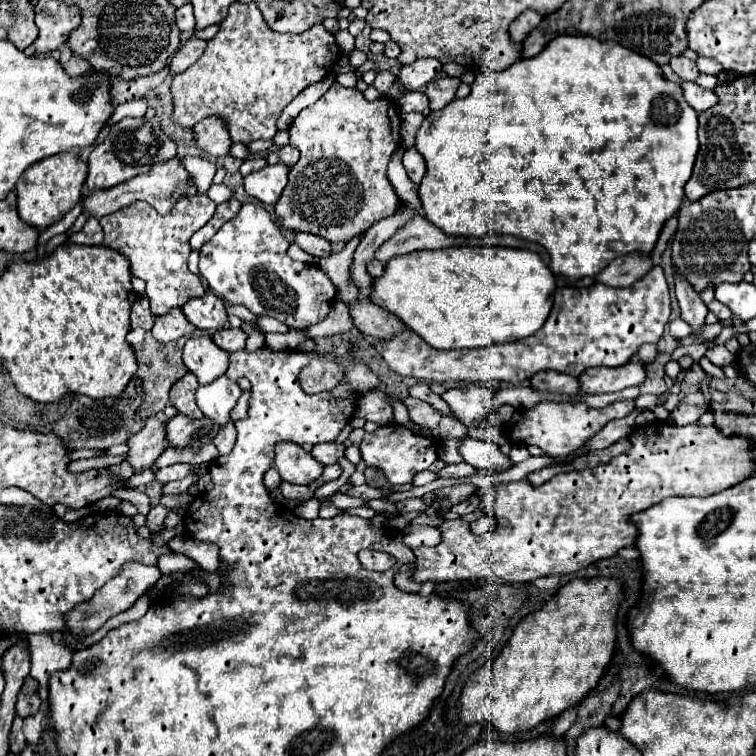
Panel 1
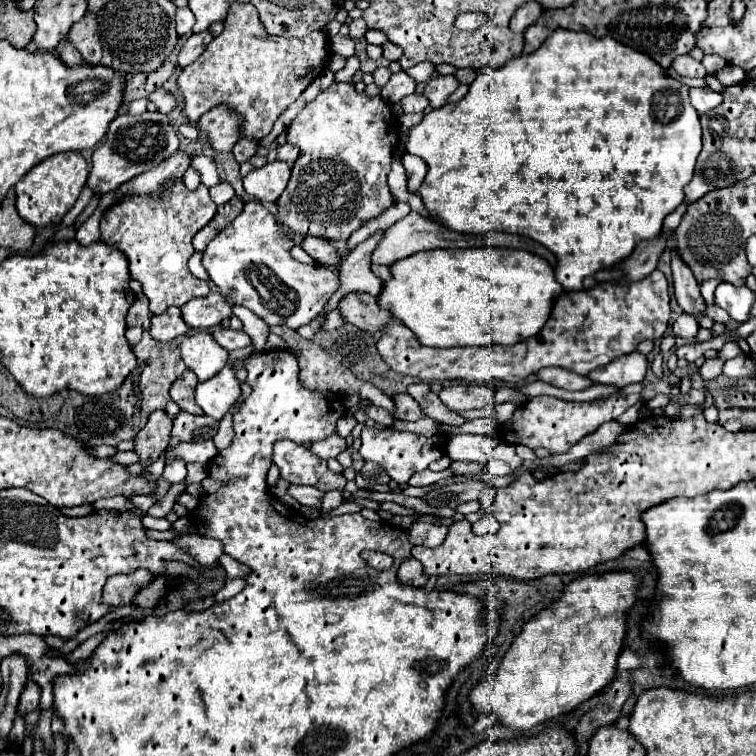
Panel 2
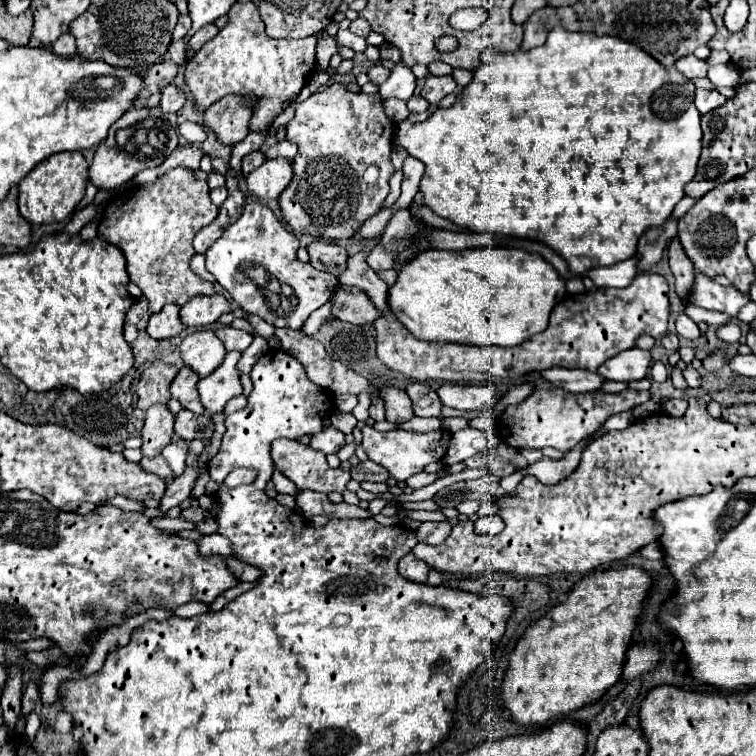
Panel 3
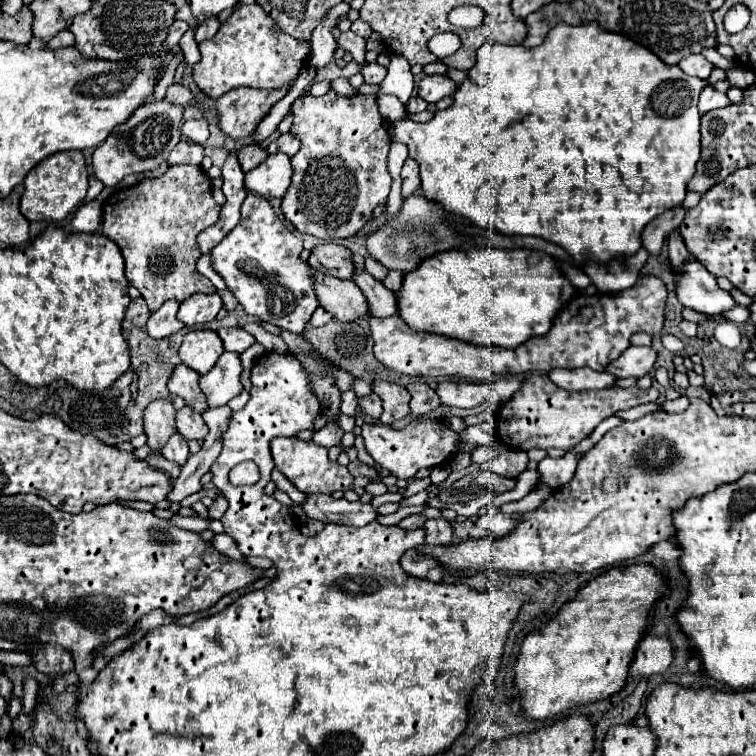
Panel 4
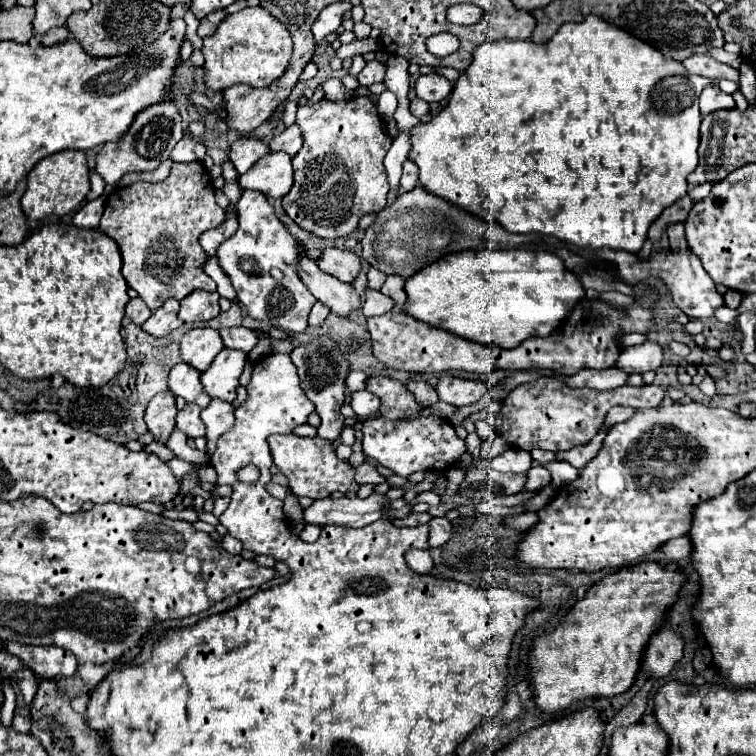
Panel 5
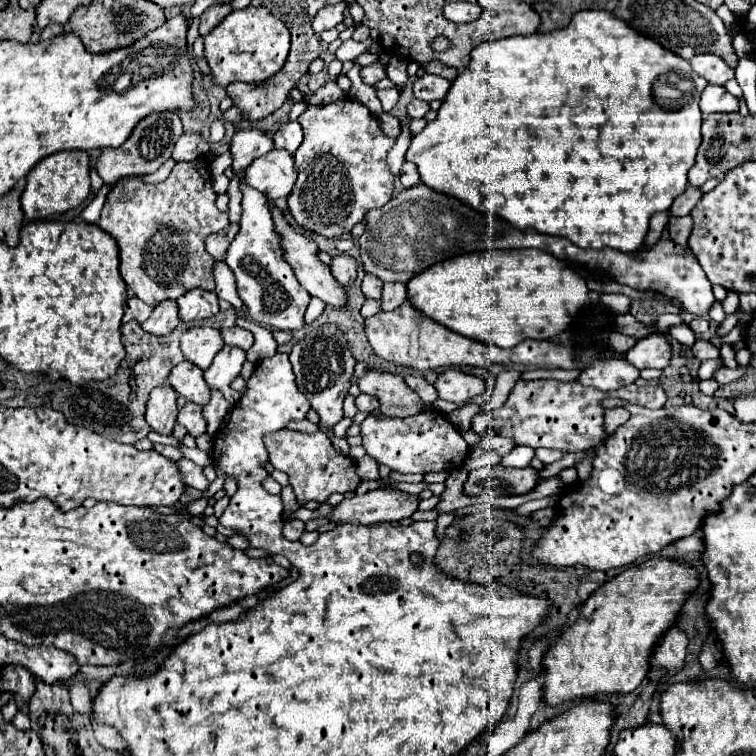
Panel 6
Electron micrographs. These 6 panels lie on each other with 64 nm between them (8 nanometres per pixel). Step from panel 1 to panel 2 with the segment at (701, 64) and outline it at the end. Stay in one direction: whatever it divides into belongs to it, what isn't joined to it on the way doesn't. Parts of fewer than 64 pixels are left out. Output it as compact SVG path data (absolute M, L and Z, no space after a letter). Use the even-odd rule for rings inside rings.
M708 54L708 56L704 56L704 58L702 58L702 64L706 66L708 74L712 74L712 72L716 72L716 70L724 68L724 66L726 66L726 60L724 60L722 56L716 56L716 54Z

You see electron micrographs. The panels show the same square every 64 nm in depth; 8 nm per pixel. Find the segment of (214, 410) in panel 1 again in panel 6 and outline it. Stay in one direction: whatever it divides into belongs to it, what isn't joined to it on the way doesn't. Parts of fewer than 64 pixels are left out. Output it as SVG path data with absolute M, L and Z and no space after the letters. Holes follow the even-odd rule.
M224 344L222 350L218 350L218 354L214 356L210 368L204 372L204 378L210 384L210 388L222 390L224 398L230 404L236 404L240 400L240 394L230 388L230 382L240 374L244 360L246 360L244 350Z

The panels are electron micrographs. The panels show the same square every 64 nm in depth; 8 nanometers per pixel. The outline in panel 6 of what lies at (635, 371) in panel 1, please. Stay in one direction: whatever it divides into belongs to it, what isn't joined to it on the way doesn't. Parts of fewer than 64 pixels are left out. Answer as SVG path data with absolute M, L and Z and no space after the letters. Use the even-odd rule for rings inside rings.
M648 334L624 354L626 360L638 370L666 368L672 358L670 342L664 334Z

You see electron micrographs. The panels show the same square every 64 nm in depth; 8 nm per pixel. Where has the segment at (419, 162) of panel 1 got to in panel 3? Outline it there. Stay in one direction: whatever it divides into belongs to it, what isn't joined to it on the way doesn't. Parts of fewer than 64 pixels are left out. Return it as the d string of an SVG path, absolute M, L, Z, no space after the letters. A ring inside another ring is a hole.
M408 156L404 160L404 168L402 168L402 174L404 174L404 180L402 180L402 194L396 202L394 208L408 208L410 202L414 200L416 192L418 192L418 186L420 186L420 180L422 180L422 174L424 174L424 166L422 162L418 162L416 158ZM386 208L384 212L378 212L374 218L366 220L366 222L364 222L364 226L362 226L362 230L358 230L358 234L356 234L354 238L358 238L358 240L360 240L360 238L372 238L372 236L382 234L382 232L384 232L384 228L386 228L386 222L390 220L392 210L394 210L394 208Z

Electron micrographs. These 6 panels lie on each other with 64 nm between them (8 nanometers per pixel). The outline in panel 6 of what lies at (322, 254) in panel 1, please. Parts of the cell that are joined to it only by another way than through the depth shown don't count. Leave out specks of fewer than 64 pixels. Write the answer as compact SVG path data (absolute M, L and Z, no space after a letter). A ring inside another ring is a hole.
M340 254L332 258L332 266L330 266L334 278L342 284L348 286L356 280L356 270L358 270L358 262L352 260L348 254Z

